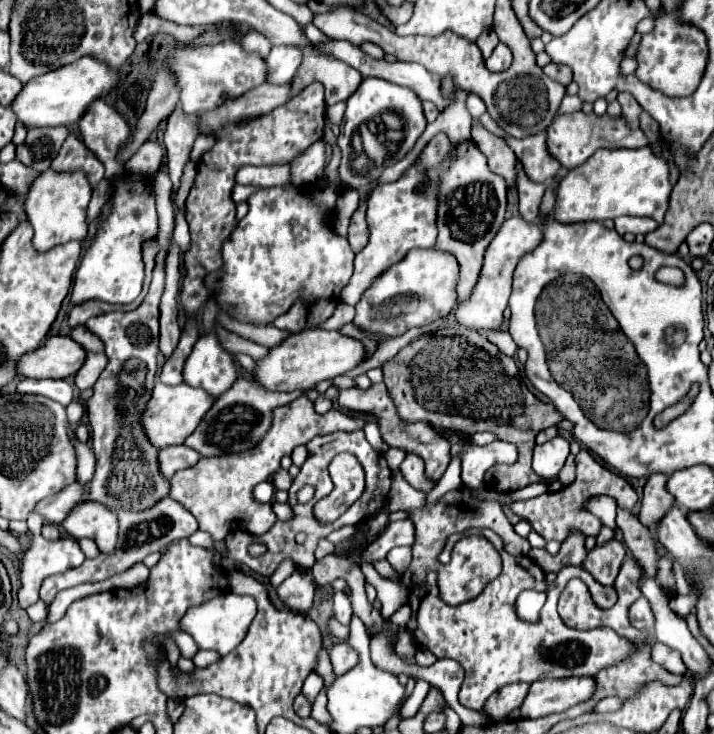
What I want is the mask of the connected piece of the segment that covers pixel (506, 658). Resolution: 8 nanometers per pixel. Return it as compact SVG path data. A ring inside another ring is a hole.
M468 529L464 533L452 535L442 551L442 563L450 561L454 543L469 535L482 535L496 547L496 551L502 557L502 575L498 575L476 599L450 607L438 597L436 573L430 571L426 575L428 595L420 597L420 607L416 611L416 629L412 631L412 637L422 649L432 651L436 657L450 657L462 663L466 677L460 687L458 699L464 707L482 709L492 693L516 681L534 683L544 677L574 677L574 675L594 677L598 671L612 667L624 661L626 657L630 657L632 653L636 653L638 647L632 645L630 641L622 641L622 637L612 629L576 631L562 623L556 611L558 595L572 577L578 577L588 585L590 595L598 607L610 607L608 597L616 597L614 589L602 587L592 575L586 573L584 567L564 567L562 571L558 571L556 581L548 585L544 571L534 561L530 561L530 557L524 555L514 557L506 553L500 537L490 529ZM524 589L546 591L548 595L546 605L542 609L542 621L536 625L522 623L514 615L514 601L518 593Z

